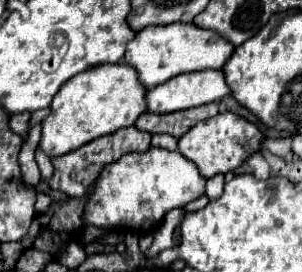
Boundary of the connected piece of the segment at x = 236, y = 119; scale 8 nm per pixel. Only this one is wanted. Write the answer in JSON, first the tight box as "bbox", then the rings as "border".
{"bbox":[179,113,263,179],"border":[[[219,113],[213,119],[207,119],[203,123],[197,123],[179,139],[179,153],[185,155],[189,161],[193,161],[199,167],[199,173],[209,179],[217,173],[227,173],[237,169],[247,157],[251,157],[261,143],[263,135],[259,129],[245,121],[243,117],[235,113]]]}

